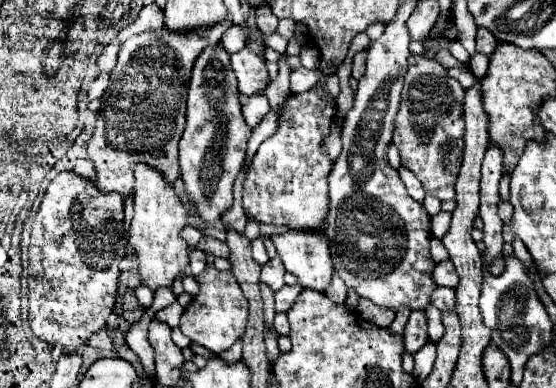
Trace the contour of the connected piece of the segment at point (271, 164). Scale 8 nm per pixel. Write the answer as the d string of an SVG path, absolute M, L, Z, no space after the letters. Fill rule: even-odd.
M322 77L316 87L312 87L306 93L290 95L286 105L280 109L278 129L272 137L262 141L258 147L258 153L254 155L252 167L246 173L244 179L244 193L242 193L242 205L246 217L258 221L258 223L272 223L272 225L286 225L292 231L324 231L326 229L326 215L328 215L328 175L332 171L334 161L328 157L328 153L322 151L324 139L330 135L330 125L336 115L336 103L324 89L326 77Z

